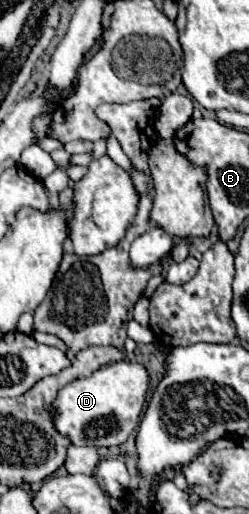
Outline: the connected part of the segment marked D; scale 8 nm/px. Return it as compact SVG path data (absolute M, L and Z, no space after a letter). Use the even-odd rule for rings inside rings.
M127 361L109 363L89 377L75 379L59 389L53 401L55 429L75 447L117 447L127 441L141 419L147 385L147 369L139 363Z

